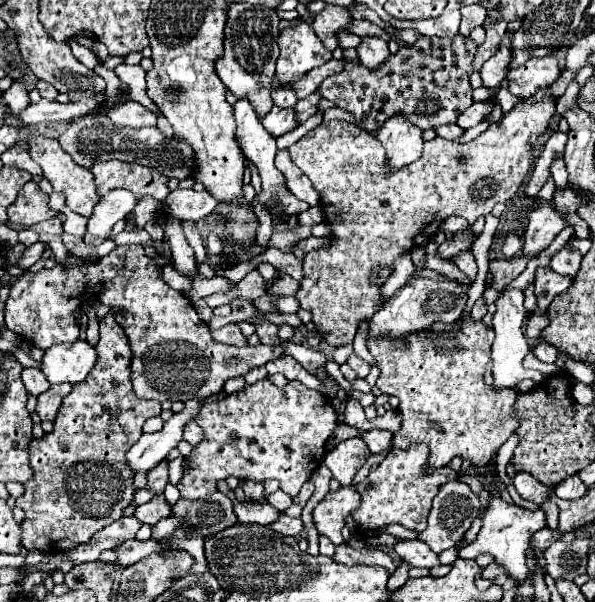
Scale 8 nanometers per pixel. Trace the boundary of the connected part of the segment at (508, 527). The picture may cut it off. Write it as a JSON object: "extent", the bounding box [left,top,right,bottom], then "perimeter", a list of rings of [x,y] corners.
{"extent":[459,492,545,586],"perimeter":[[[491,492],[493,500],[489,502],[485,514],[483,514],[483,526],[477,534],[477,540],[465,548],[459,550],[461,558],[475,558],[479,554],[489,554],[495,558],[495,564],[499,564],[501,568],[505,568],[507,576],[511,580],[517,582],[517,586],[521,586],[527,580],[527,564],[525,564],[525,550],[529,546],[531,536],[545,528],[545,512],[539,508],[535,512],[531,510],[523,510],[517,504],[505,504],[499,496],[499,492]]]}

